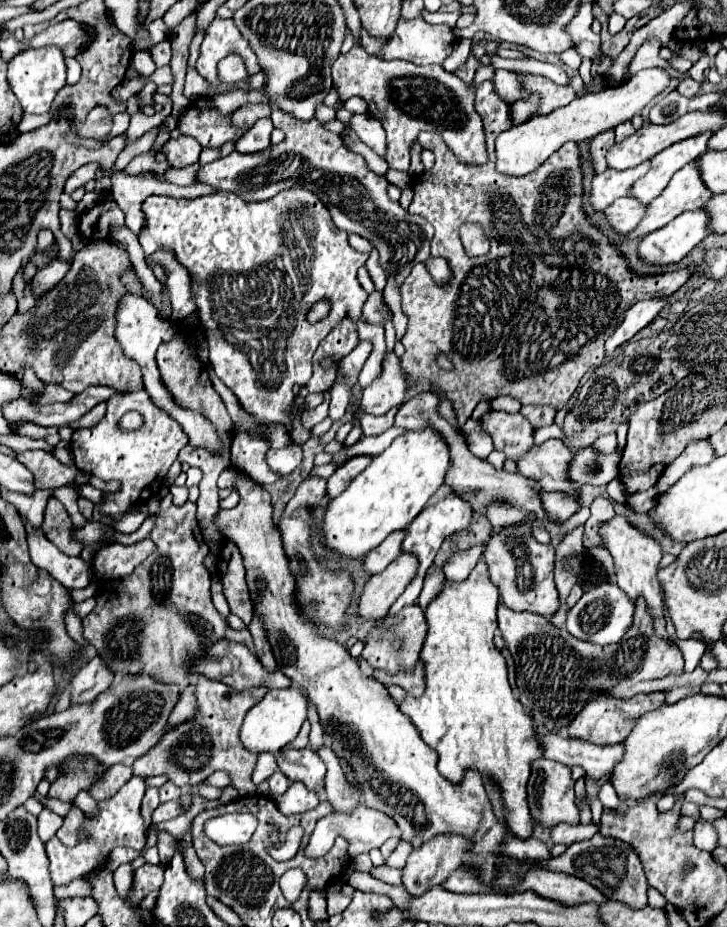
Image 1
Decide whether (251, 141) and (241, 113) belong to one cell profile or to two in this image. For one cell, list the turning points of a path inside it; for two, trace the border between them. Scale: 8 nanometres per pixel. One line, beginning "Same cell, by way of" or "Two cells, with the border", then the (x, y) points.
Two cells, with the border (244, 132), (248, 131), (251, 128), (251, 125), (256, 124), (258, 120), (270, 117)

